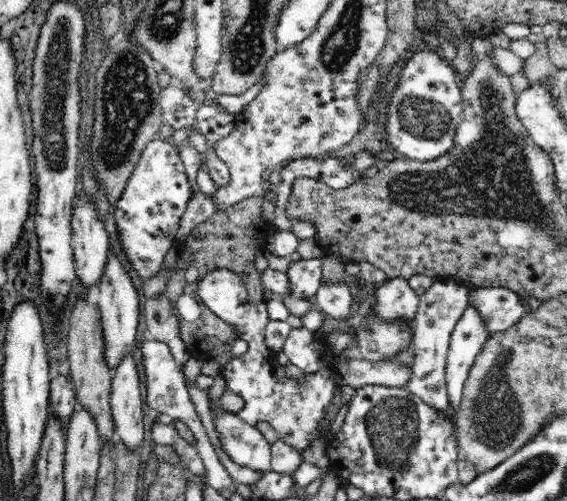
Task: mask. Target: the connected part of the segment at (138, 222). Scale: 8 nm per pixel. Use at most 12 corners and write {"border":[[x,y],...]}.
{"border":[[170,140],[145,146],[114,217],[144,283],[163,268],[191,192]]}

